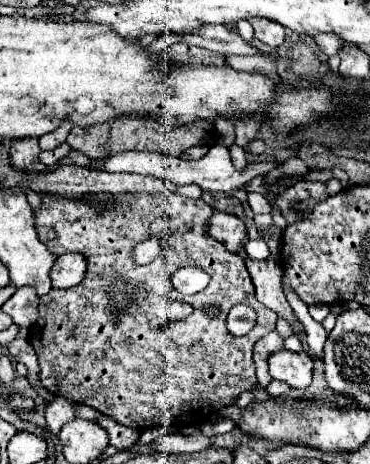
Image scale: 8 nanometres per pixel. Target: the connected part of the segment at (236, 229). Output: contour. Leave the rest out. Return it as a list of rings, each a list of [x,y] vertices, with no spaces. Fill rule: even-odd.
[[[215,211],[211,215],[211,221],[207,223],[207,233],[215,239],[219,239],[229,251],[237,253],[243,239],[245,239],[245,223],[229,213]]]

